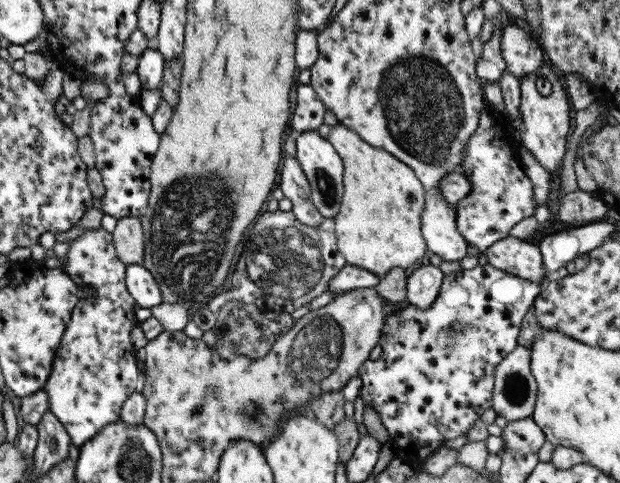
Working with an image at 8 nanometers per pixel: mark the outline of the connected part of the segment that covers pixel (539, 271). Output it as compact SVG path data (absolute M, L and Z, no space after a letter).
M509 235L489 246L482 253L482 258L497 270L529 281L541 282L541 285L547 283L543 281L545 267L540 246L525 239Z

